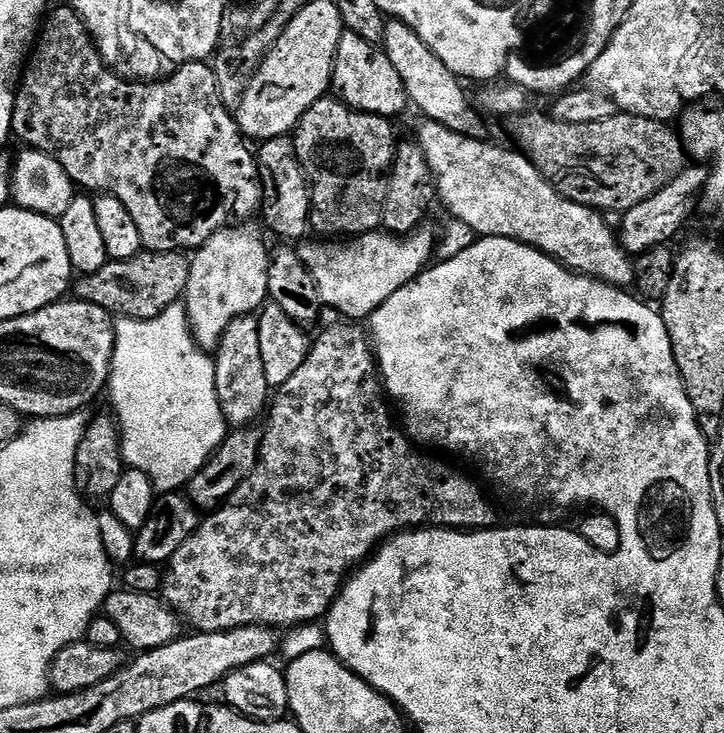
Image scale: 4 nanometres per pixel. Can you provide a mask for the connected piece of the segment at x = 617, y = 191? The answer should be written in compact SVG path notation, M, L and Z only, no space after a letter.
M525 111L511 121L512 136L516 139L515 147L557 190L567 198L587 208L594 208L601 213L618 211L629 212L646 202L658 190L665 188L673 178L680 175L686 167L684 142L675 131L672 132L663 120L651 120L641 116L617 114L602 118L602 122L585 124L567 124L552 119L551 115Z

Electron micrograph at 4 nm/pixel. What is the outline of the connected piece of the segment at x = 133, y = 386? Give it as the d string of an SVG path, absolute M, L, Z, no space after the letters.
M183 303L171 304L161 316L153 320L120 318L115 321L115 326L116 345L106 396L112 399L111 411L118 417L120 447L125 463L146 473L159 493L183 489L192 475L223 444L226 435L224 415L218 406L218 394L214 386L213 357L207 352L201 352L196 344L188 324L188 311L184 309Z

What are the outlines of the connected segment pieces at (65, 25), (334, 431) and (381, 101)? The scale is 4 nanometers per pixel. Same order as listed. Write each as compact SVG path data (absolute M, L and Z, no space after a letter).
M61 6L61 8L53 7L51 11L47 13L46 19L43 21L42 27L38 33L38 43L31 49L30 55L27 57L24 65L24 70L20 78L20 83L16 90L16 105L12 111L12 136L15 139L20 139L24 146L27 146L32 150L39 150L46 153L48 156L53 156L58 163L66 170L66 174L72 183L79 186L81 189L87 190L92 194L111 194L118 198L118 202L122 202L122 206L126 206L126 210L130 210L130 218L134 218L134 222L138 225L138 234L142 234L142 242L144 248L149 252L182 252L187 253L189 250L195 250L200 248L207 240L211 240L214 234L218 234L224 228L231 228L233 226L243 225L252 215L257 215L258 209L262 204L262 189L260 187L260 170L256 167L256 158L253 149L250 147L249 141L246 139L243 132L240 131L240 127L236 124L236 117L230 111L229 105L225 104L224 100L220 96L220 87L216 81L216 69L211 63L197 62L194 64L183 64L180 68L177 68L175 72L170 76L163 77L159 80L151 82L133 82L123 76L116 75L111 68L105 64L103 58L100 57L99 47L94 43L92 45L92 36L88 33L89 25L86 23L83 16L80 16L74 9L67 6Z
M348 322L340 323L344 324L337 323L335 326L325 327L324 333L317 340L315 337L311 341L306 362L298 366L296 373L281 388L275 389L266 412L268 425L263 425L262 428L260 453L254 470L250 470L248 477L241 482L238 490L234 490L234 494L230 494L227 502L201 519L198 530L194 530L194 534L190 534L190 538L186 538L182 546L178 546L178 550L166 565L166 571L162 576L163 599L175 612L179 612L187 623L189 620L196 632L225 632L251 624L267 624L269 628L291 630L302 624L323 621L350 573L359 568L362 562L367 561L385 540L405 530L415 530L425 526L457 530L483 530L497 527L498 520L491 502L484 500L479 486L470 477L463 476L460 472L451 472L442 461L431 460L430 457L415 452L420 450L414 447L413 441L401 431L397 421L396 424L392 421L392 416L388 413L390 404L382 391L382 381L378 375L374 353L365 329L351 328L348 325L351 323Z
M347 30L338 42L338 54L332 67L330 92L347 108L371 116L397 118L396 116L402 115L410 108L406 86L402 86L402 78L399 77L398 70L394 70L388 53L383 47L366 42L366 38L358 38L358 34Z

